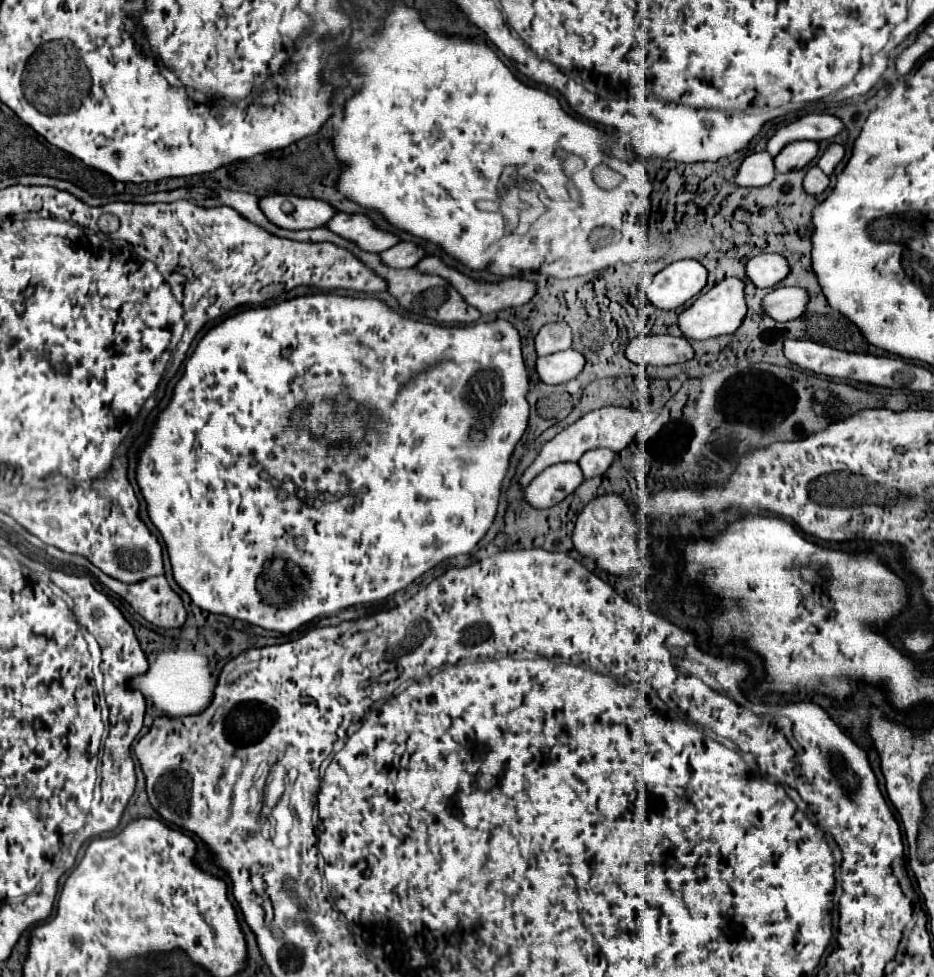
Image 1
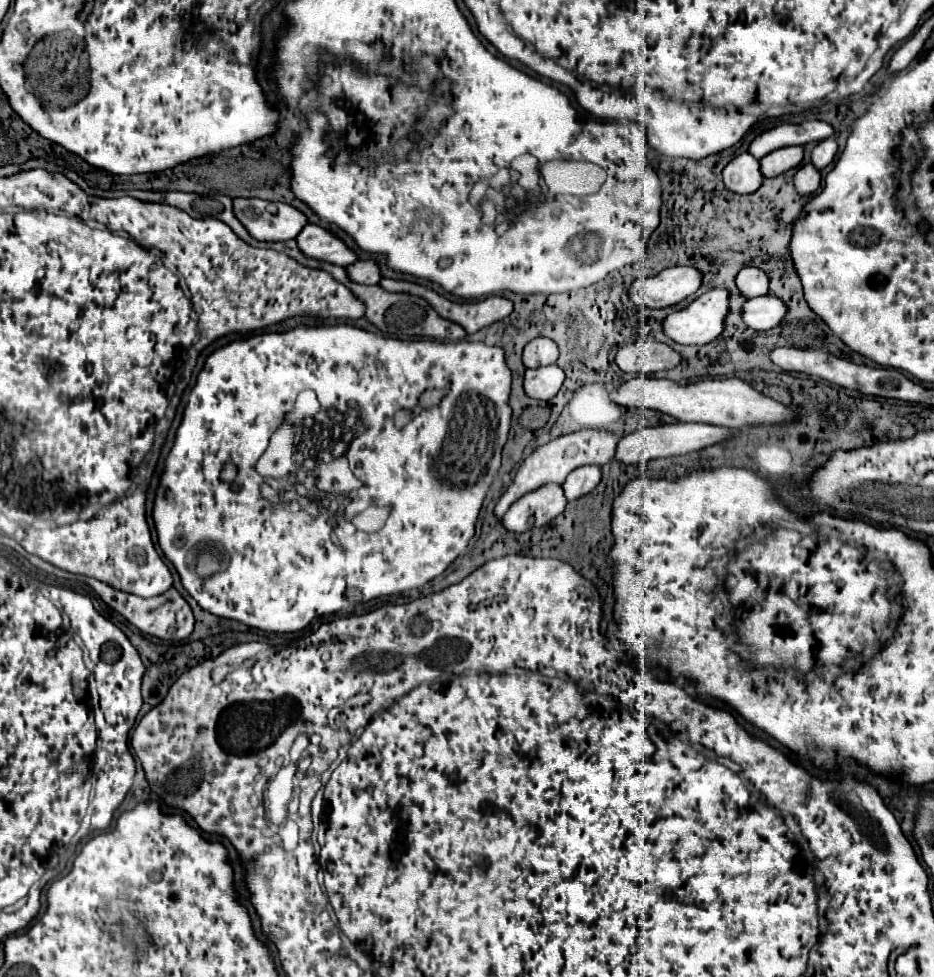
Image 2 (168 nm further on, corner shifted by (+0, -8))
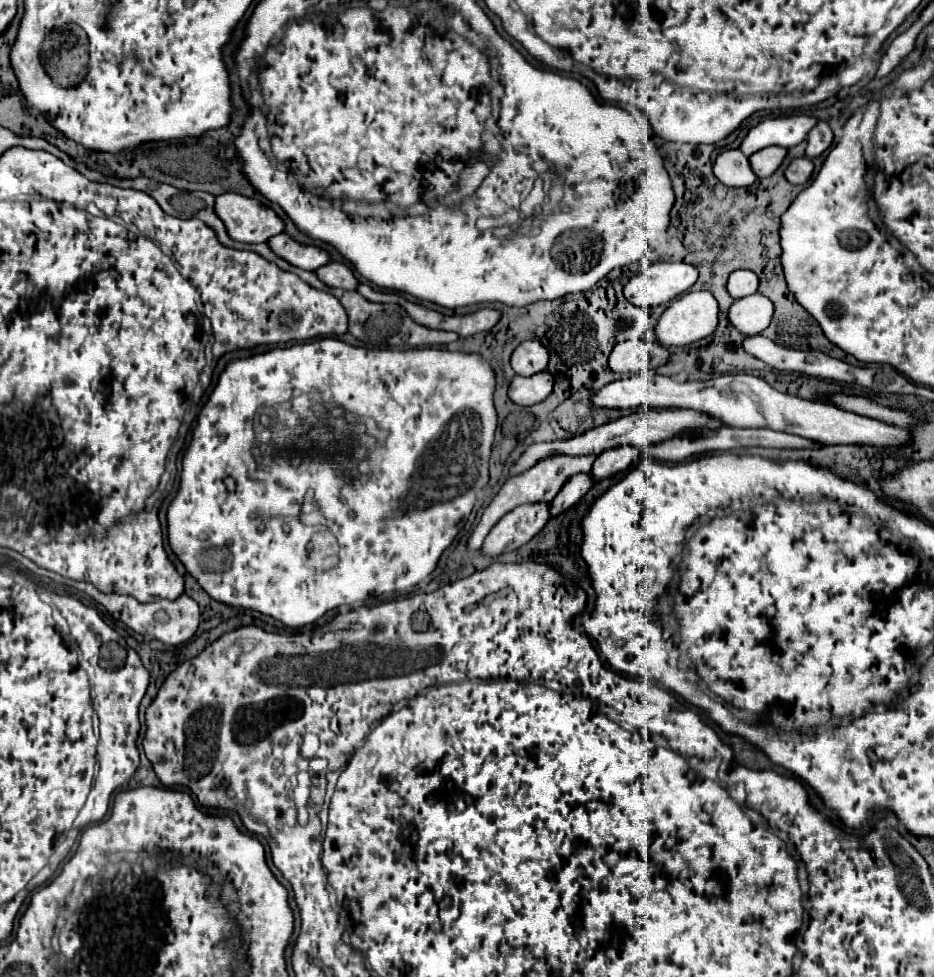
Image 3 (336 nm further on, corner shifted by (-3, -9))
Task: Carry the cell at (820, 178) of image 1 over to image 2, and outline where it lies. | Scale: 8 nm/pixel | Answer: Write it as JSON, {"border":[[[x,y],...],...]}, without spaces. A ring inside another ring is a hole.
{"border":[[[806,163],[798,169],[796,177],[794,177],[794,185],[796,185],[796,191],[800,195],[812,195],[816,193],[816,189],[820,187],[820,171],[816,167],[812,167],[812,163]]]}

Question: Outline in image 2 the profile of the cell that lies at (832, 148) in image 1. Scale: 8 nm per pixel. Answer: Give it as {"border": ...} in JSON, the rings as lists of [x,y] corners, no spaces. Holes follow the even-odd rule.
{"border":[[[824,139],[824,141],[820,141],[820,143],[816,145],[816,149],[812,151],[812,163],[814,163],[814,167],[820,169],[820,171],[822,171],[824,167],[828,167],[828,165],[834,161],[836,151],[838,151],[838,145],[836,145],[834,139]]]}

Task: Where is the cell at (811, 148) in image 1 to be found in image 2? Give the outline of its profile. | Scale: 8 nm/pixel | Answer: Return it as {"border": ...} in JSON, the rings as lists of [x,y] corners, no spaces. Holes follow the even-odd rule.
{"border":[[[782,147],[780,151],[772,151],[772,155],[760,159],[760,167],[766,177],[778,177],[798,167],[802,159],[804,159],[804,147]]]}

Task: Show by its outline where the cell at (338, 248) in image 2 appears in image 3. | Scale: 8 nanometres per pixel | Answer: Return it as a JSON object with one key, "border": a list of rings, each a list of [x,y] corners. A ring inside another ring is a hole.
{"border":[[[279,234],[279,236],[271,236],[267,240],[267,246],[283,260],[287,260],[289,264],[301,268],[301,270],[315,270],[319,266],[323,266],[325,262],[329,262],[329,254],[315,248],[315,246],[303,246],[299,242],[295,242],[293,238],[289,238],[287,234]]]}

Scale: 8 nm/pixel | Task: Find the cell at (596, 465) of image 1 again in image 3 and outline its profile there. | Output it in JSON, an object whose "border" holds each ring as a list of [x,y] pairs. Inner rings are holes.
{"border":[[[579,474],[579,476],[573,476],[571,480],[567,480],[567,484],[561,488],[561,492],[549,504],[551,516],[557,516],[557,514],[565,512],[567,508],[571,508],[591,488],[591,484],[593,482],[591,482],[589,474]]]}

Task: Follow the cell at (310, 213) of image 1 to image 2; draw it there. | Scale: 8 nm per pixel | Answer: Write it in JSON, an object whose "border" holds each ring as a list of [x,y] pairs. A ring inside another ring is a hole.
{"border":[[[234,199],[236,217],[260,241],[296,239],[308,225],[308,217],[292,205],[262,199]]]}

